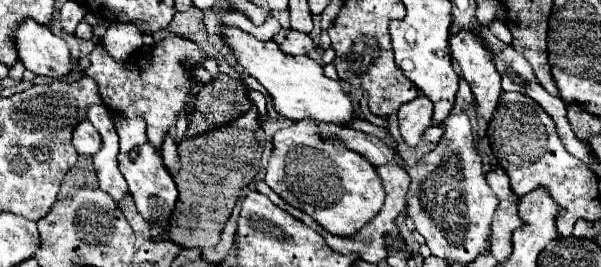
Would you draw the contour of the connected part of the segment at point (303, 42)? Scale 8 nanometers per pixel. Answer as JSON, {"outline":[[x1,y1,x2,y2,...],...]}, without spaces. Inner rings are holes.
{"outline":[[290,31,286,41,280,45,280,49,288,55,308,55,310,51,318,49,318,45,314,43,314,39,306,33,300,31]]}

